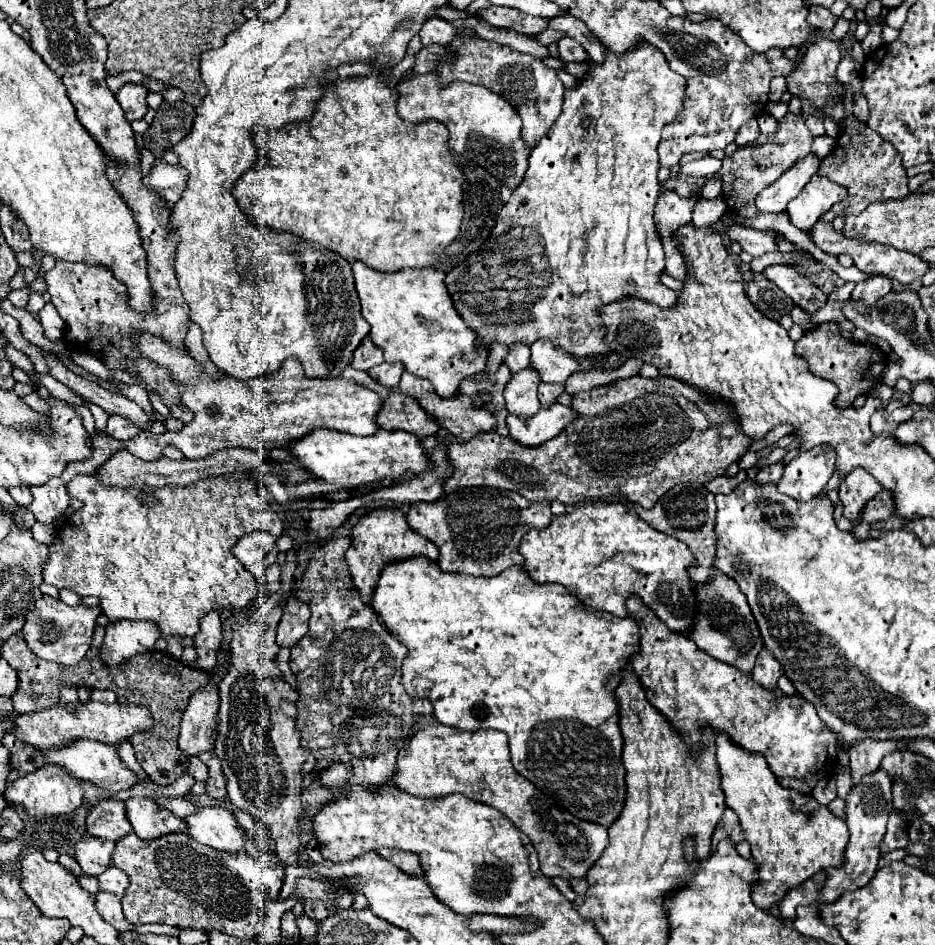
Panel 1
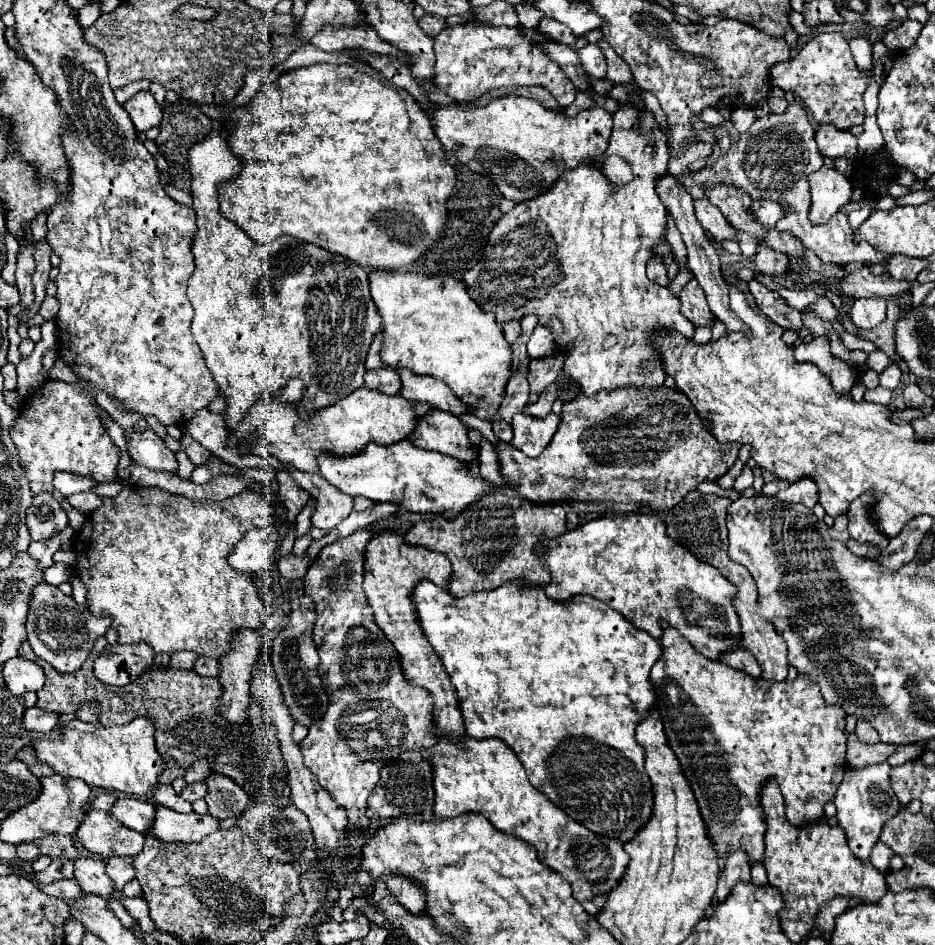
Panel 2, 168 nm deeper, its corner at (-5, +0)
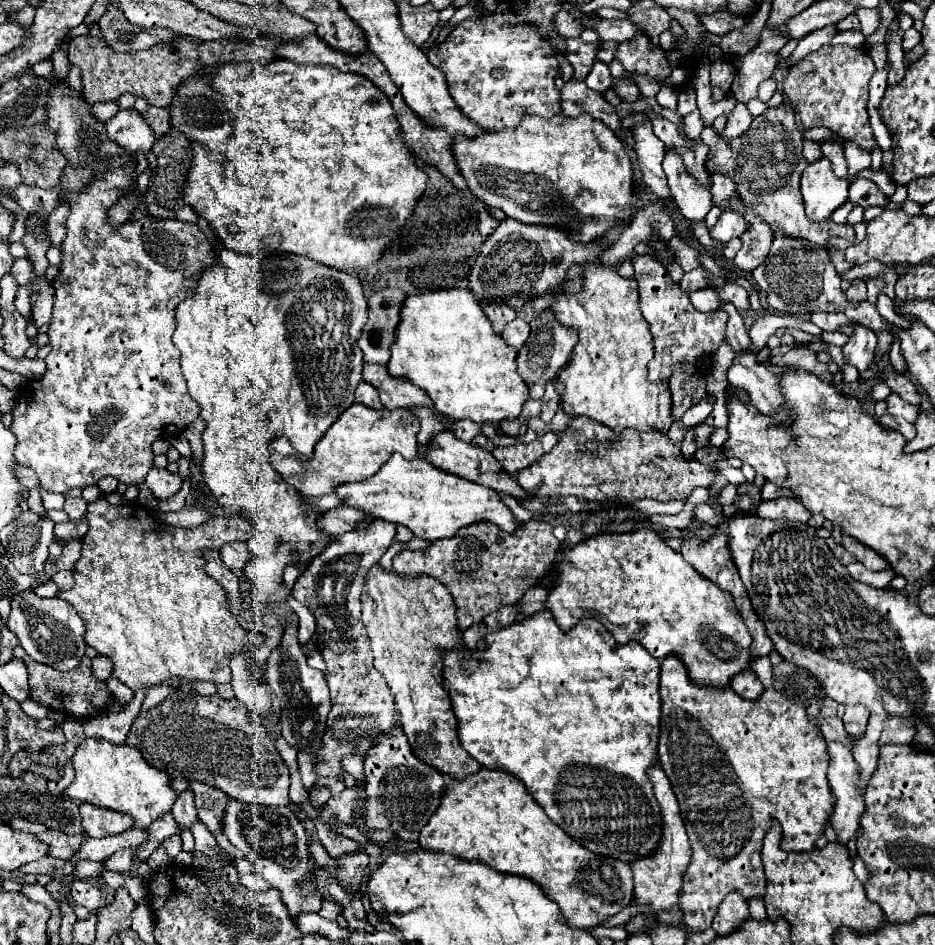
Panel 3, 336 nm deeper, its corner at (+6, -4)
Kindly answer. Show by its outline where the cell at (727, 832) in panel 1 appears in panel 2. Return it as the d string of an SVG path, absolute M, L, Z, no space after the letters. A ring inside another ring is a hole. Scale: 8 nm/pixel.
M738 848L738 850L730 852L730 856L726 856L726 868L720 872L718 888L716 888L716 898L718 900L724 900L728 896L728 892L730 892L730 888L738 880L750 882L748 856L746 856L746 852L742 852L742 848Z

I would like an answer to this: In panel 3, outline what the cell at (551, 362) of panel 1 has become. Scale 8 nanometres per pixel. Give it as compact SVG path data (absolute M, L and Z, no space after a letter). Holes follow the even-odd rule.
M515 318L513 322L509 322L509 324L501 330L501 338L503 338L509 346L513 346L513 348L519 350L519 348L525 344L525 340L529 338L529 326L527 326L527 322L521 320L521 318Z

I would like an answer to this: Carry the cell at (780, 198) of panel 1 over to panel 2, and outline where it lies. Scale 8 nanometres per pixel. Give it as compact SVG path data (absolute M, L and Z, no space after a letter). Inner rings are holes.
M754 200L750 210L758 218L758 222L764 226L774 226L784 216L782 204L774 202L774 200Z

